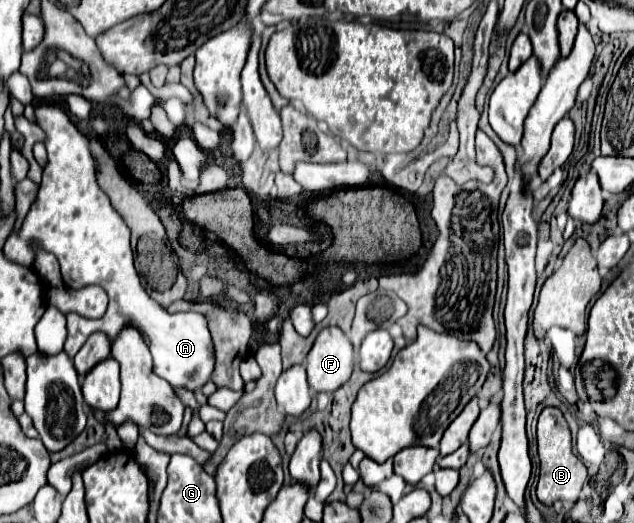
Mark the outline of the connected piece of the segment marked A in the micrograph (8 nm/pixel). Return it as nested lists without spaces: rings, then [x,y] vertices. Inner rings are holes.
[[[54,104],[39,105],[39,107],[35,107],[35,123],[45,131],[43,143],[47,147],[47,163],[43,167],[37,199],[25,217],[27,223],[33,223],[33,227],[25,227],[25,231],[21,231],[19,235],[41,241],[41,247],[59,259],[63,283],[101,285],[109,295],[109,309],[107,309],[105,317],[101,317],[101,319],[87,319],[76,313],[66,315],[68,336],[64,345],[65,353],[69,357],[75,357],[75,353],[83,347],[83,343],[89,339],[89,335],[97,333],[97,331],[105,333],[109,337],[109,341],[113,343],[121,329],[133,325],[143,335],[143,339],[153,355],[155,375],[159,375],[167,383],[171,383],[173,389],[179,389],[179,387],[185,387],[189,391],[201,389],[211,379],[211,373],[215,367],[215,349],[211,345],[207,319],[201,313],[169,313],[145,293],[145,289],[141,285],[141,277],[133,265],[133,251],[129,245],[131,233],[129,233],[125,221],[111,207],[109,197],[99,189],[99,185],[95,181],[95,161],[89,151],[89,141],[69,121],[65,111]]]

